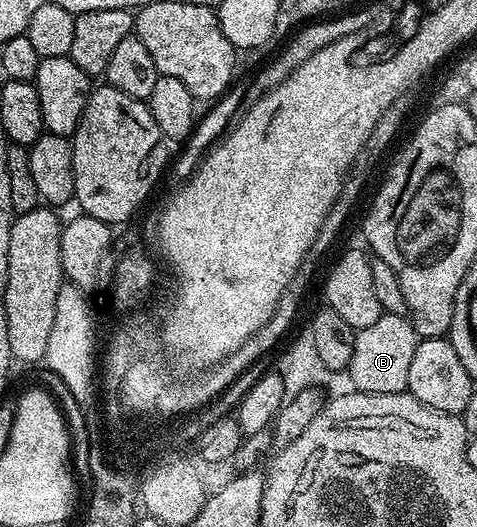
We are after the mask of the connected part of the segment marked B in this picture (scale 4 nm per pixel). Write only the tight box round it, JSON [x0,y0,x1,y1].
[347,313,418,393]

